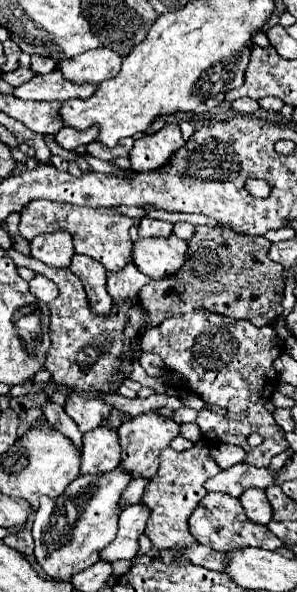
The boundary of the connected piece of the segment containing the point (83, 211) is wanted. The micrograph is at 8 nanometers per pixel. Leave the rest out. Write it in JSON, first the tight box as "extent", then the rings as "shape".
{"extent":[19,199,133,273],"shape":[[[35,199],[35,203],[27,203],[27,207],[23,207],[19,233],[23,239],[31,241],[33,237],[43,233],[69,231],[73,235],[75,253],[87,255],[99,261],[107,271],[115,273],[115,271],[121,271],[131,261],[131,255],[133,255],[133,241],[129,237],[131,225],[133,225],[133,219],[117,213],[113,207],[93,209],[93,207],[75,207],[67,203],[51,203],[45,199]]]}

